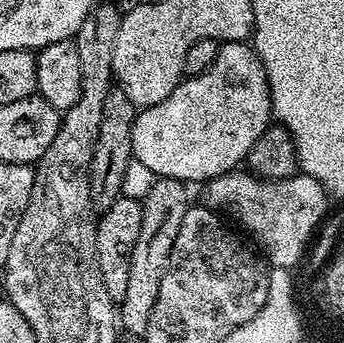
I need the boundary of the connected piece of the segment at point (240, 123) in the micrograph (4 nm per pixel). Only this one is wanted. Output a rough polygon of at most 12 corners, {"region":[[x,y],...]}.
{"region":[[249,42],[135,114],[133,162],[206,185],[271,123]]}

